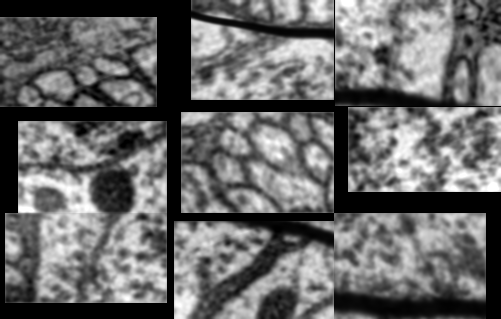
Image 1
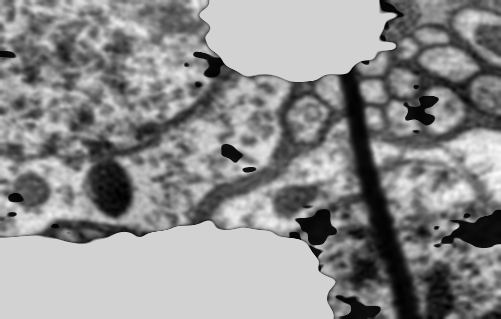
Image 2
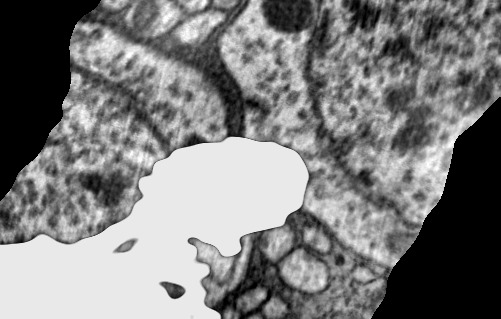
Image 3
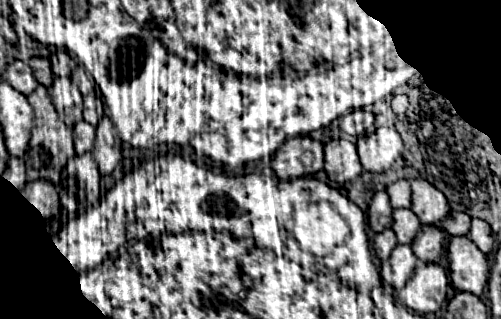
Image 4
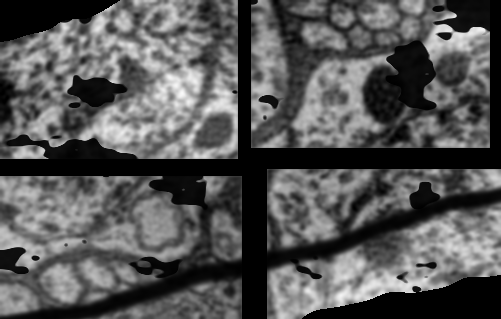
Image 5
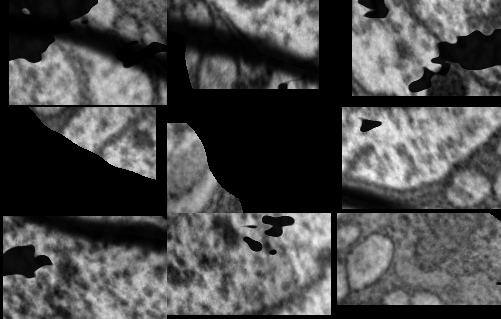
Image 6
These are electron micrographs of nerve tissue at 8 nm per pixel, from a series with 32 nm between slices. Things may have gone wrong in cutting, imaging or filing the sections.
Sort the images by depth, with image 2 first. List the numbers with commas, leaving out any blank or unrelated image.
2, 4, 5, 3, 1, 6

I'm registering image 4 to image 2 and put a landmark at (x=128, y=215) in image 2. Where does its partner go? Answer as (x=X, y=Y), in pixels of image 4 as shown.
(x=117, y=91)

